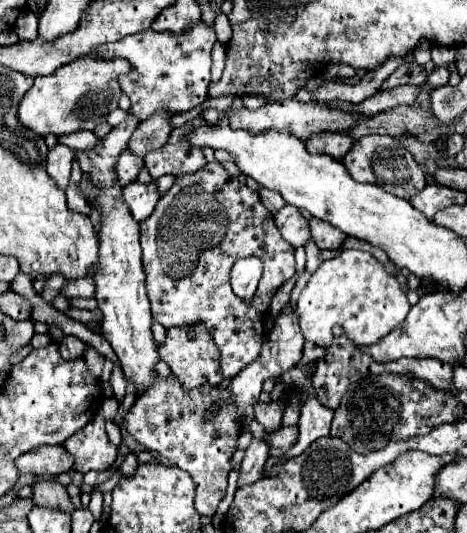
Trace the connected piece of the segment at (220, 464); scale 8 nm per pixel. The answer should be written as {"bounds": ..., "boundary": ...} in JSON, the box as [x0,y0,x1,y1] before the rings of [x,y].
{"bounds":[119,377,241,515],"boundary":[[[157,377],[157,387],[141,395],[135,405],[125,413],[119,427],[127,427],[127,433],[141,443],[147,451],[155,451],[179,469],[187,471],[195,483],[195,509],[199,515],[215,515],[219,501],[227,491],[227,475],[231,471],[231,457],[237,451],[235,443],[241,435],[241,427],[233,423],[233,407],[223,407],[221,415],[213,421],[203,421],[201,415],[209,403],[215,403],[225,395],[221,387],[199,387],[191,395],[181,389],[173,377],[163,381]]]}

